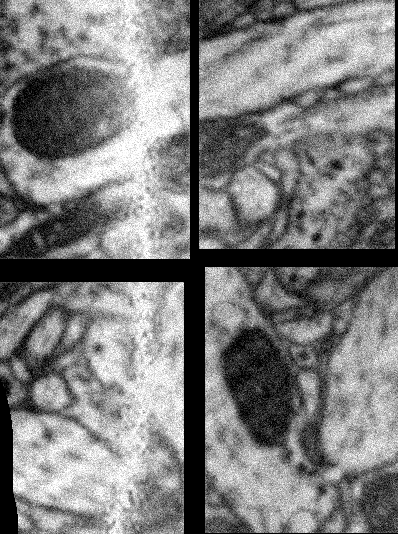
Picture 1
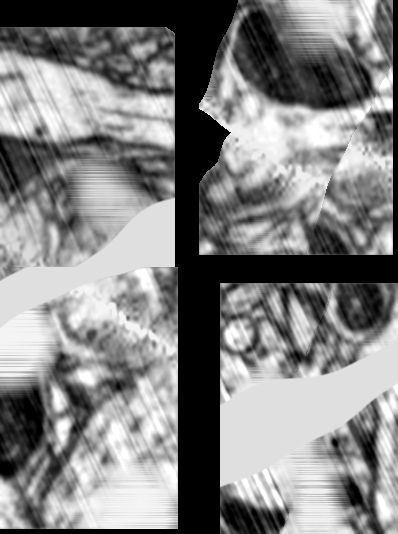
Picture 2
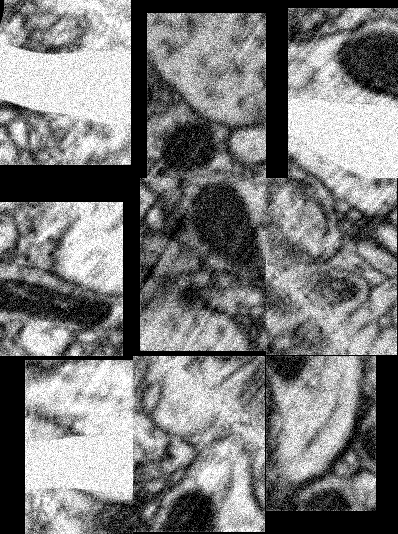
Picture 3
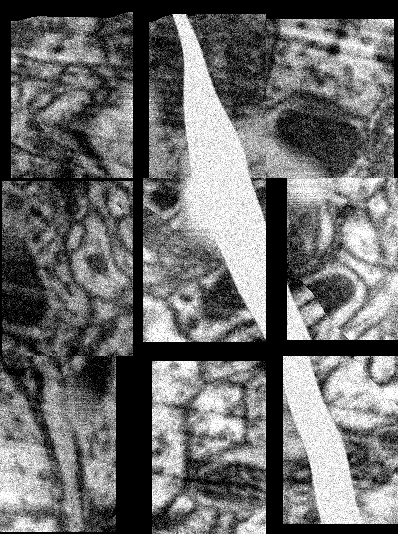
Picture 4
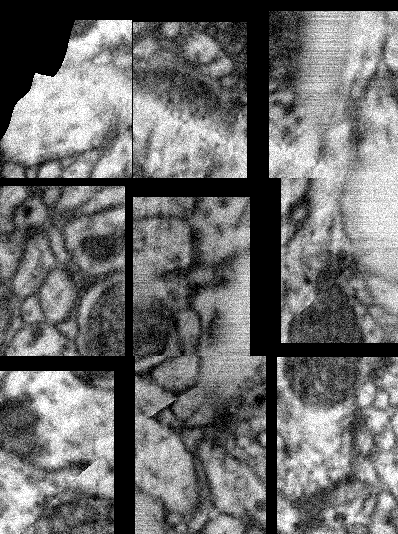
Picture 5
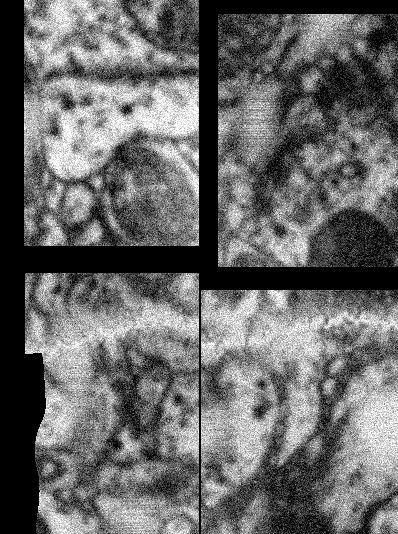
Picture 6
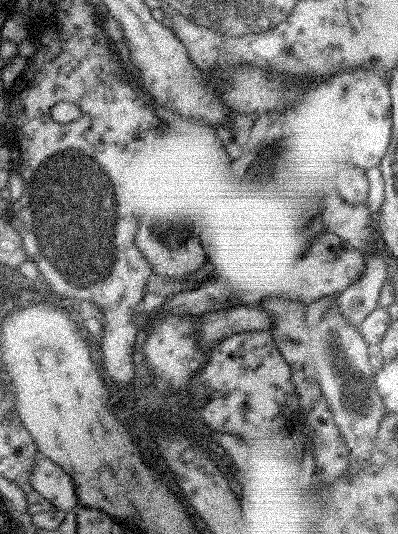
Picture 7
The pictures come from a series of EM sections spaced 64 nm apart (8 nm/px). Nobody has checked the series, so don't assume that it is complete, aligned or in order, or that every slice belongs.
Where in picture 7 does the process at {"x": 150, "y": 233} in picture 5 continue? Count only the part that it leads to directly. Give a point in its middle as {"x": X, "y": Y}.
{"x": 330, "y": 264}

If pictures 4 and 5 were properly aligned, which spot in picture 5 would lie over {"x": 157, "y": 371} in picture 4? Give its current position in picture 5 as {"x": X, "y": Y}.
{"x": 220, "y": 219}

